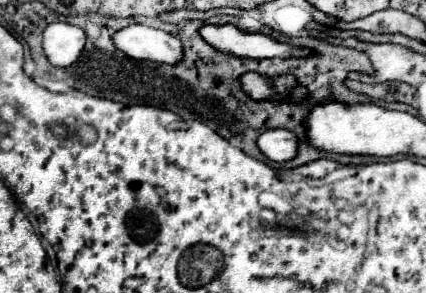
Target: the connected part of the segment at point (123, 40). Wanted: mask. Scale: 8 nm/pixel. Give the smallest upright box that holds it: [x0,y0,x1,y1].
[113,24,183,64]

